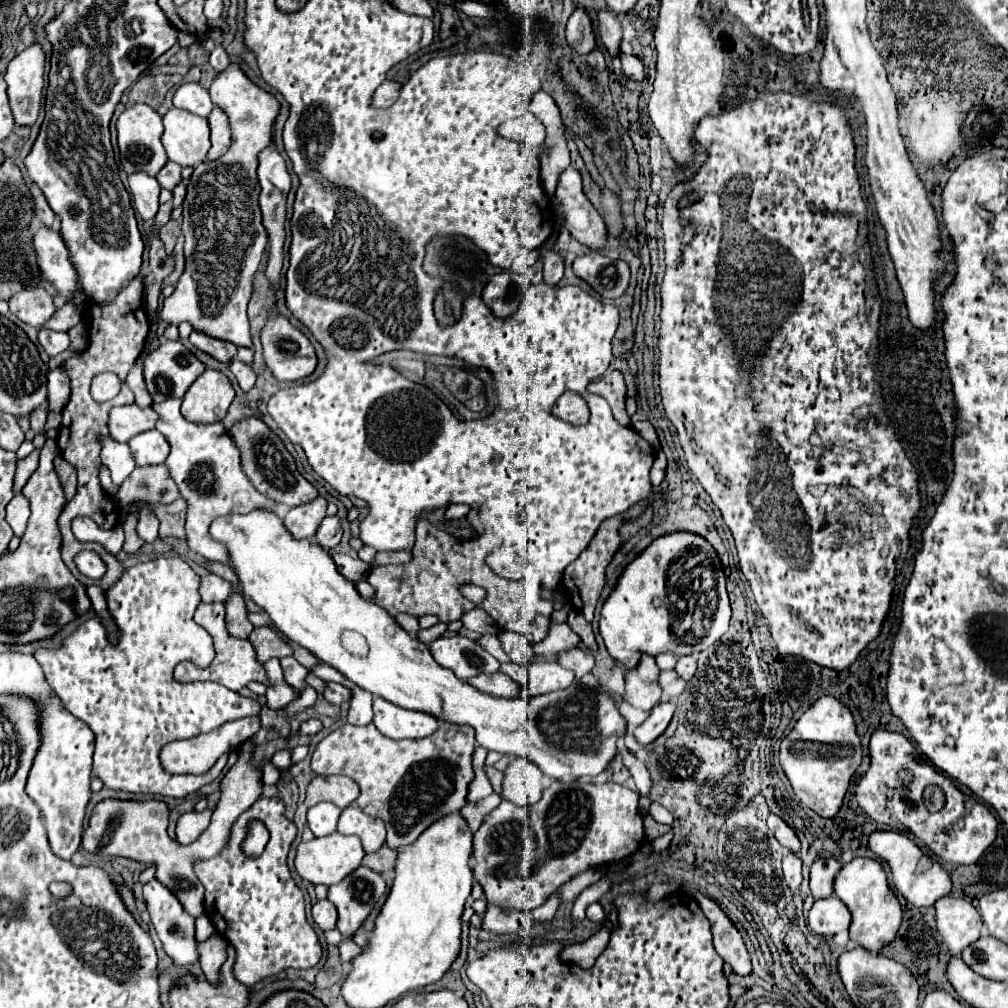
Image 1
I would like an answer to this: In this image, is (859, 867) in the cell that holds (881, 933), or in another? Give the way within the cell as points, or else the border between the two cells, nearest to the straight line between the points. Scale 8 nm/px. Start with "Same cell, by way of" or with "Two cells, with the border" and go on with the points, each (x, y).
Same cell, by way of (882, 931), (873, 913)

